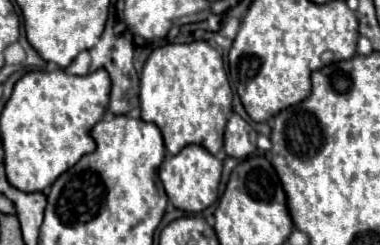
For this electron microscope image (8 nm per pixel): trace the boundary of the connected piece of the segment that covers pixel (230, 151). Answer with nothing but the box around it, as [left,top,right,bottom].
[222,114,256,158]

